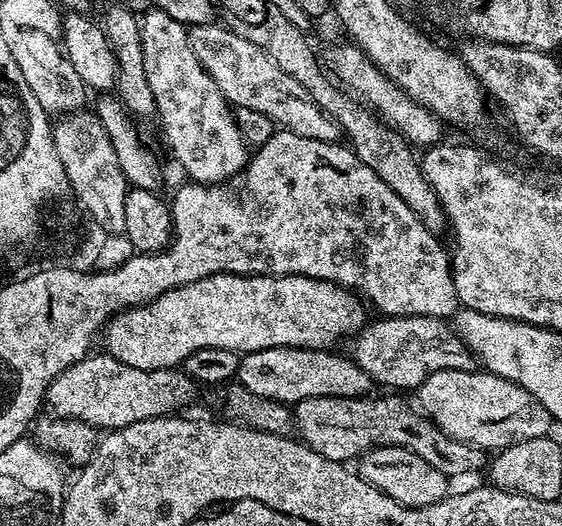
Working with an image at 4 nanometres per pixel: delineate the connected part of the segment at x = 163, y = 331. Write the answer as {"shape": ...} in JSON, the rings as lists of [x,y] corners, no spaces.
{"shape":[[[218,273],[217,275],[202,277],[190,285],[175,287],[166,293],[162,293],[162,297],[158,297],[154,301],[144,303],[140,307],[131,307],[125,311],[119,311],[117,315],[113,315],[106,324],[106,335],[108,331],[106,351],[107,354],[113,355],[118,361],[122,361],[122,365],[134,365],[134,369],[157,371],[158,369],[179,368],[184,360],[200,349],[226,349],[237,353],[266,350],[276,346],[332,349],[336,347],[335,343],[339,339],[346,338],[345,340],[347,340],[349,337],[355,336],[356,332],[365,326],[366,318],[364,319],[363,306],[365,307],[365,304],[357,292],[347,287],[337,287],[336,284],[327,283],[321,279],[311,279],[301,275],[227,275],[226,273]]]}

